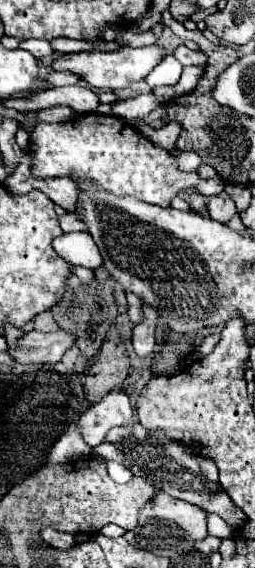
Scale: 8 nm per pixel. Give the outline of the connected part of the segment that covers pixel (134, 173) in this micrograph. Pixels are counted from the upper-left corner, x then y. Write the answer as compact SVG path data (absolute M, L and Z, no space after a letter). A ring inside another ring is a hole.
M84 114L66 122L40 122L34 130L32 144L38 146L36 166L32 168L36 178L70 174L94 178L94 184L116 196L134 196L158 206L170 206L170 200L184 188L203 187L204 196L216 195L225 189L219 177L204 180L196 172L176 170L174 158L166 150L156 148L136 128L116 116Z

